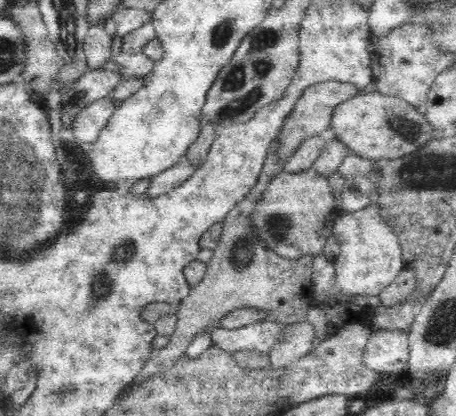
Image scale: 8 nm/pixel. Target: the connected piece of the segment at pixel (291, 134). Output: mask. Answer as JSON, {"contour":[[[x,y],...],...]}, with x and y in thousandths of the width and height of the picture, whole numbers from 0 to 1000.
{"contour":[[[737,192],[700,197],[671,212],[660,236],[647,248],[643,264],[632,274],[623,300],[605,329],[605,337],[610,337],[610,353],[605,356],[610,377],[618,380],[618,385],[634,385],[671,332],[695,325],[721,325],[724,288],[732,260],[757,245],[763,236],[776,233],[787,221],[792,216],[776,202],[739,197]]]}

